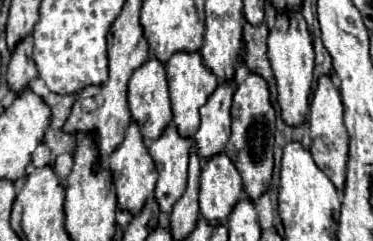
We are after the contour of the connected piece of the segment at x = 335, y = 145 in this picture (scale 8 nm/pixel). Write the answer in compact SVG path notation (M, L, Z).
M320 76L318 86L312 94L310 114L308 114L310 130L312 130L312 158L318 164L318 168L334 182L338 190L344 188L344 176L346 176L346 162L348 162L348 132L344 126L344 104L338 86L334 84L332 76Z

